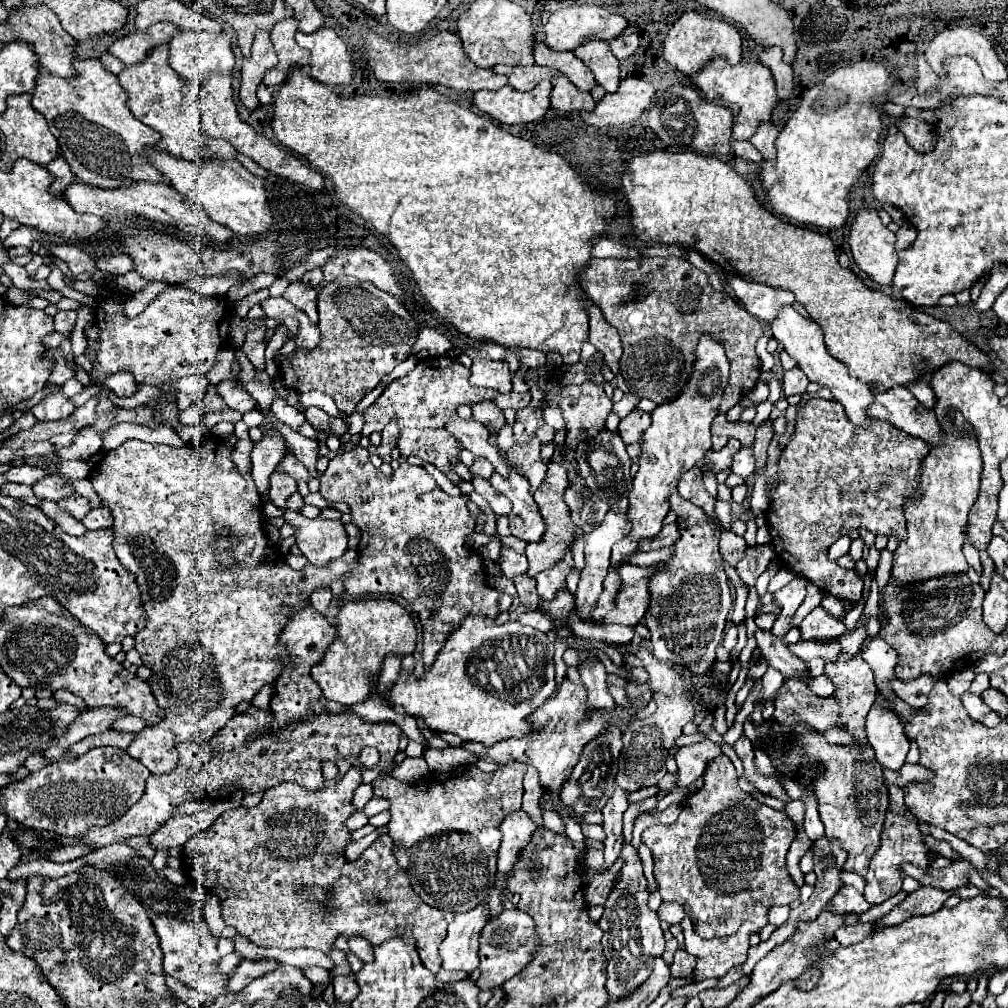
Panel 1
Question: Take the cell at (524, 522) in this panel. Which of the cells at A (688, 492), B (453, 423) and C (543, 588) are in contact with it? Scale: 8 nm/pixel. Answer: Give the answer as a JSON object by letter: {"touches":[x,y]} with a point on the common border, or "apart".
{"A":"apart","B":{"touches":[505,462]},"C":"apart"}

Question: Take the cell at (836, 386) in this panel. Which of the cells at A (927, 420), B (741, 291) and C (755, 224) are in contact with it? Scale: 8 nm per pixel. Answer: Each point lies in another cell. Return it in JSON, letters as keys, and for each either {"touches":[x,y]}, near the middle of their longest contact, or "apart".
{"A":{"touches":[870,402]},"B":{"touches":[777,311]},"C":{"touches":[833,355]}}

